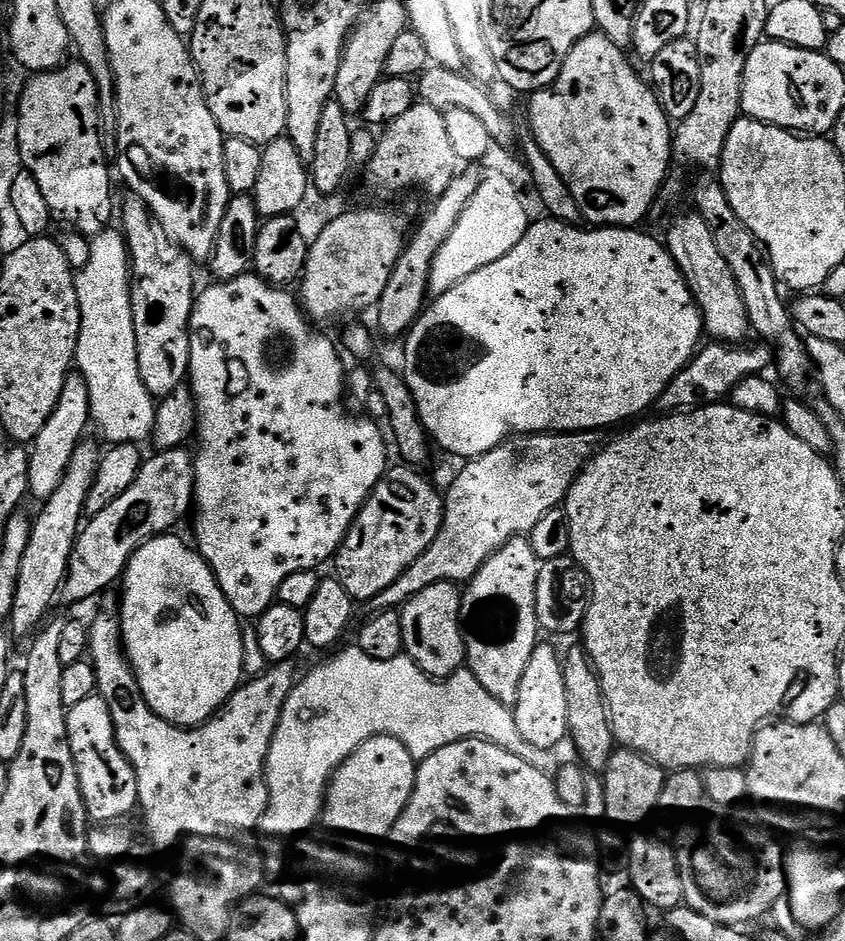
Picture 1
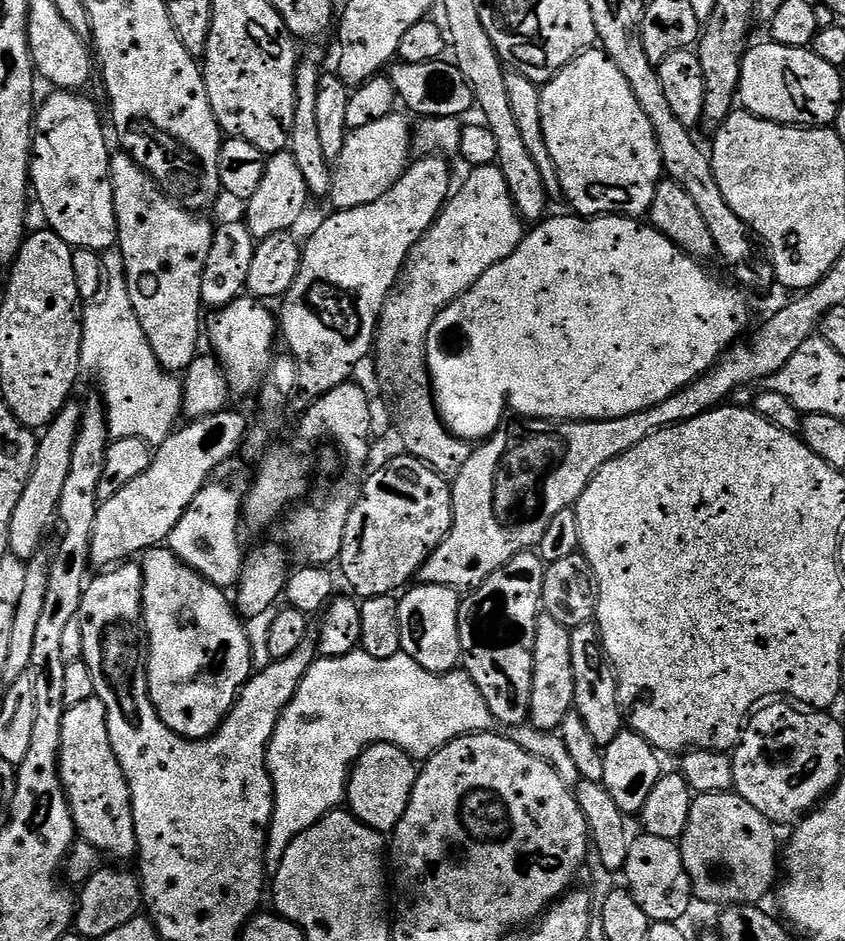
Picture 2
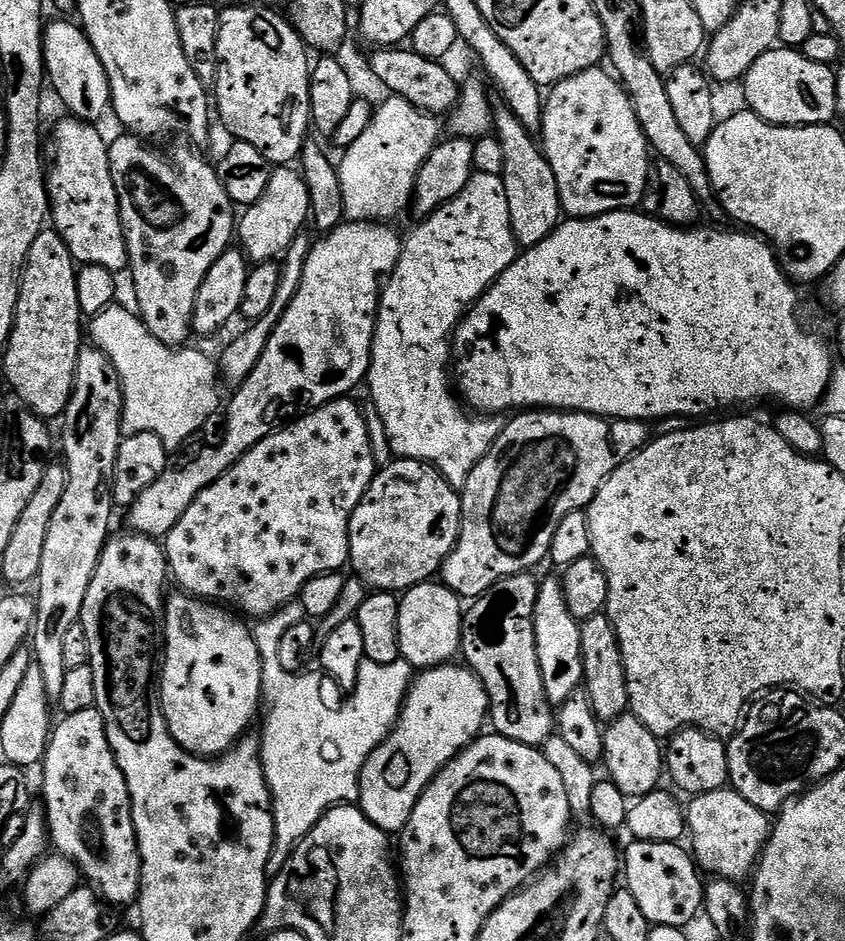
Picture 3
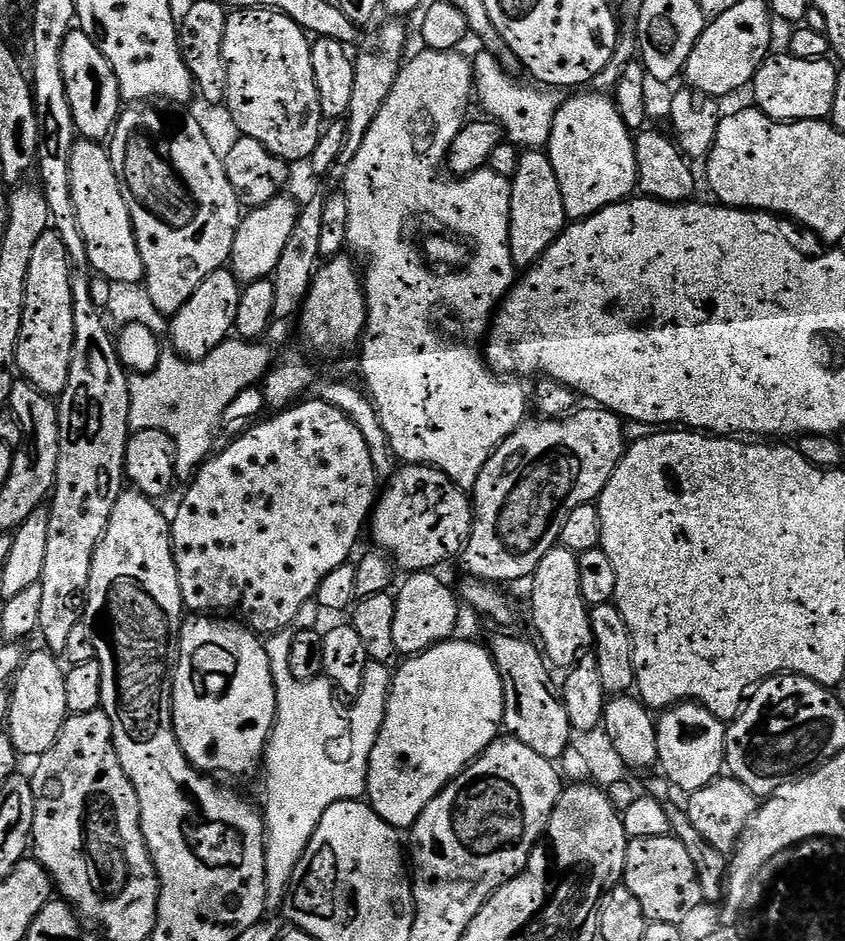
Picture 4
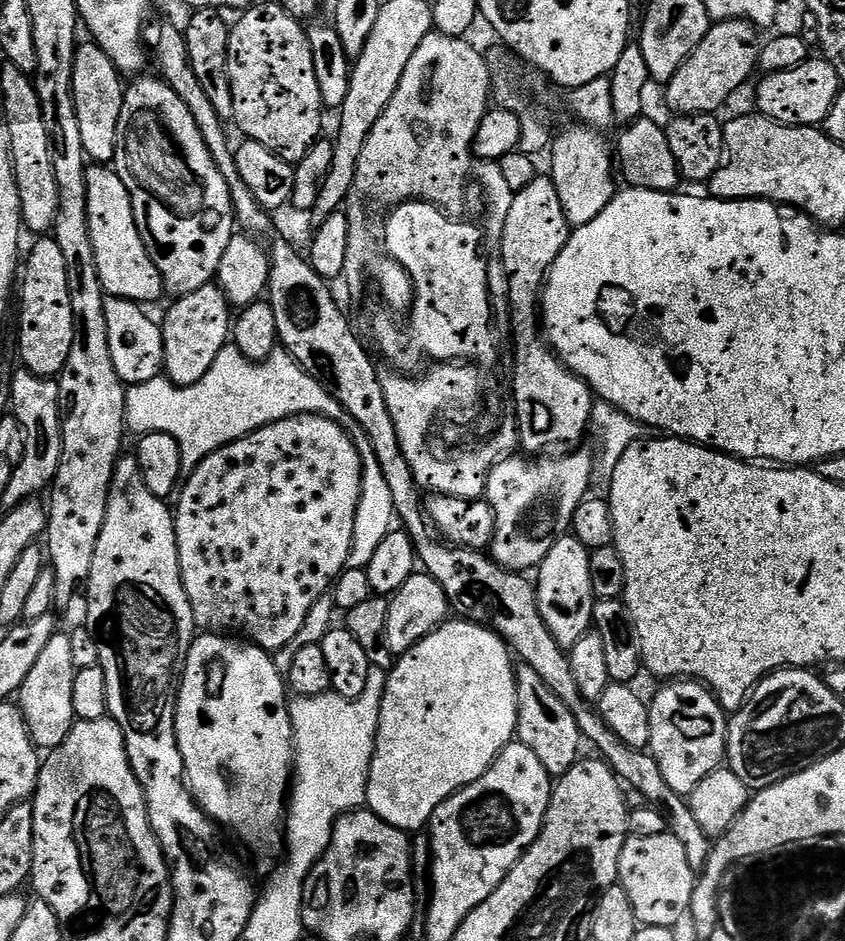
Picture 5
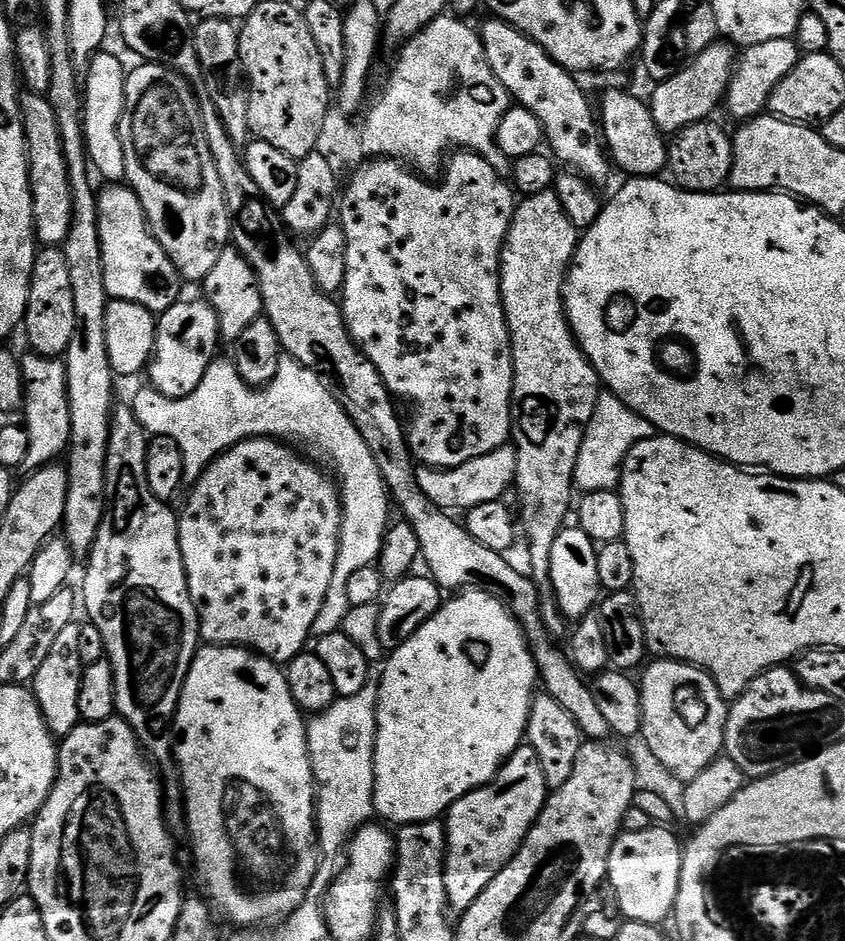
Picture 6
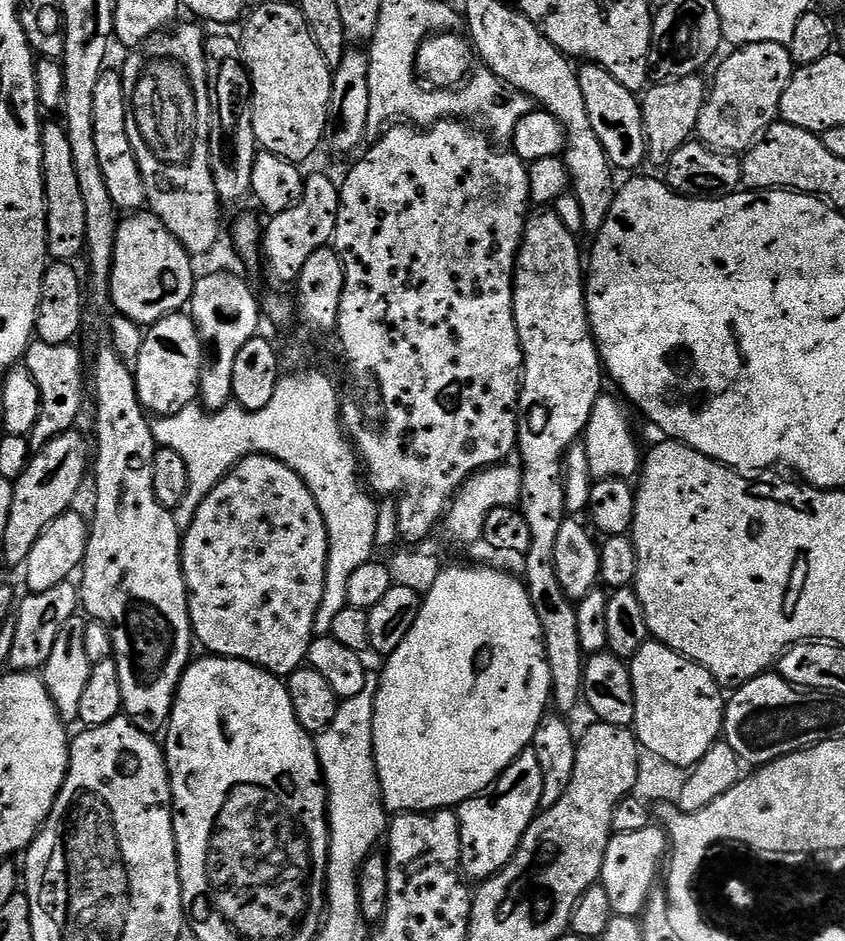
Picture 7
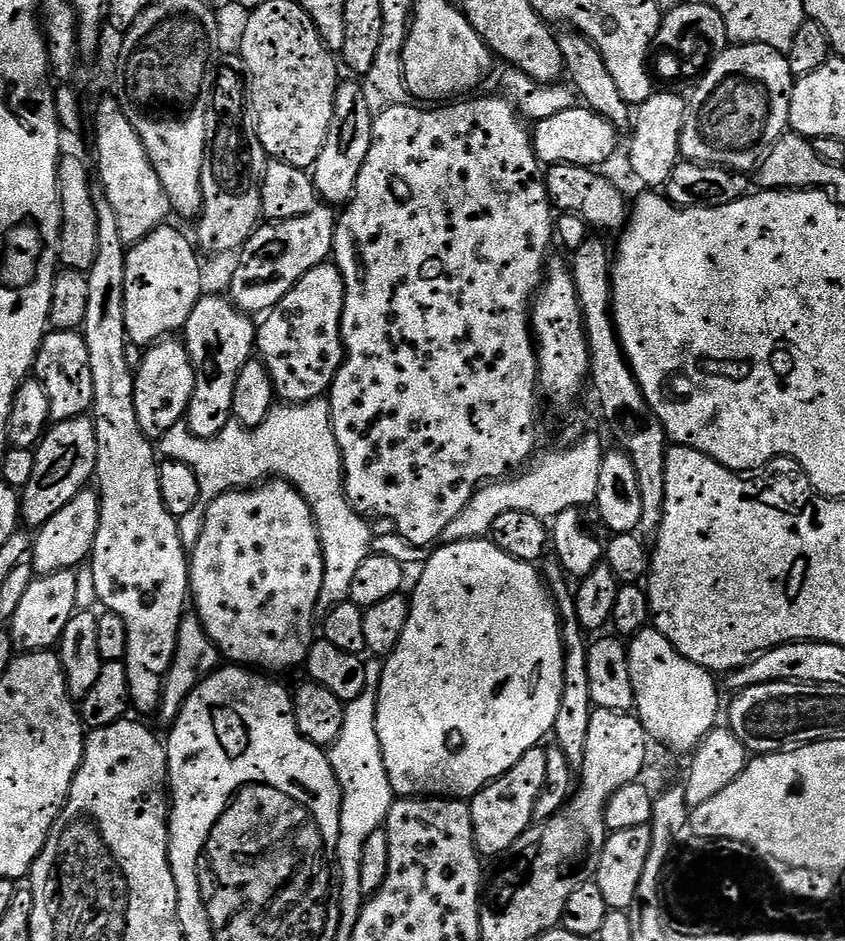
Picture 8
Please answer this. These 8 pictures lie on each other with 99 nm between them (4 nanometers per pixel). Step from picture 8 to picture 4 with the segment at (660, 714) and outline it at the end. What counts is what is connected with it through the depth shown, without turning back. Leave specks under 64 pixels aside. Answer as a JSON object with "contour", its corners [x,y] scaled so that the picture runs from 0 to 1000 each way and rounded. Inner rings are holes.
{"contour":[[[822,746],[801,748],[799,752],[789,753],[780,762],[776,770],[779,780],[779,816],[782,816],[785,828],[795,834],[796,838],[818,844],[844,833],[853,828],[859,816],[857,806],[858,766],[850,764],[833,749]]]}

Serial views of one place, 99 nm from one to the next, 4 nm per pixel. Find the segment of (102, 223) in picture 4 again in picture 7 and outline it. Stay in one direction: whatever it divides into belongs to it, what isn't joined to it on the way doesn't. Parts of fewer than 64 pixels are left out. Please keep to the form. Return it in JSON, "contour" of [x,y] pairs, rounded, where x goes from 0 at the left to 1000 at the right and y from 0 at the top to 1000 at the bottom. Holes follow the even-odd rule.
{"contour":[[[166,223],[148,228],[135,257],[131,326],[137,326],[141,335],[167,346],[186,344],[194,336],[214,330],[226,320],[227,305],[234,296],[227,279],[228,273],[218,265],[215,257],[196,244],[194,237],[180,224]]]}

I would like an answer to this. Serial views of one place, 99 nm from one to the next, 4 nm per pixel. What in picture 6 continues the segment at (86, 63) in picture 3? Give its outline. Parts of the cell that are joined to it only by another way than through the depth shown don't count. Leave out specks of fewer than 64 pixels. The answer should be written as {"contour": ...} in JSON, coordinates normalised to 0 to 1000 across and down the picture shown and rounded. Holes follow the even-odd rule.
{"contour":[[[120,53],[104,67],[102,80],[97,85],[97,126],[99,130],[99,160],[104,164],[105,175],[112,186],[120,187],[123,193],[142,193],[149,185],[149,168],[144,164],[142,131],[147,120],[149,100],[147,87],[149,71],[129,53]]]}

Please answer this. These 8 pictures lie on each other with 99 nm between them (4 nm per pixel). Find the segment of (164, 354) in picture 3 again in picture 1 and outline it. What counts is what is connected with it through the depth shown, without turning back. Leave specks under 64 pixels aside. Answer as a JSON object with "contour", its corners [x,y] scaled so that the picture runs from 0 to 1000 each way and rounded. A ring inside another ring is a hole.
{"contour":[[[129,240],[107,255],[107,278],[89,290],[90,311],[95,326],[95,354],[90,365],[89,390],[102,402],[107,410],[108,450],[118,454],[121,462],[129,473],[166,472],[174,469],[182,457],[186,426],[173,414],[168,397],[163,395],[163,368],[159,359],[156,341],[156,298],[154,296],[154,273],[151,258],[147,255],[146,245]]]}

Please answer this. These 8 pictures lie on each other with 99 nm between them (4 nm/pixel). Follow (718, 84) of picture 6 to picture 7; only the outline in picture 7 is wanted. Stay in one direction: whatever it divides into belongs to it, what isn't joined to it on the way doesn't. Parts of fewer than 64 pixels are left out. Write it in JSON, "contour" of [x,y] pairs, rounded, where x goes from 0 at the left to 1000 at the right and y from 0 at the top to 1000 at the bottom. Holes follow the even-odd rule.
{"contour":[[[832,80],[809,81],[806,85],[793,85],[781,87],[778,94],[768,92],[760,102],[760,114],[762,117],[762,137],[767,148],[768,171],[781,176],[789,175],[791,169],[808,153],[820,148],[826,121],[831,121],[833,103],[836,101],[836,85]]]}

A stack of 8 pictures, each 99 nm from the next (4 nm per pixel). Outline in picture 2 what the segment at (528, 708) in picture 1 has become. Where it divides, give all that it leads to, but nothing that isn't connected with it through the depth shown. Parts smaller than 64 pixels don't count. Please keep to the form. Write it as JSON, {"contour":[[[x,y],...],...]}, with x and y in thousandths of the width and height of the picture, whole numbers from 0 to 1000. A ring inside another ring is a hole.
{"contour":[[[640,654],[632,678],[632,729],[627,744],[627,769],[640,778],[658,778],[679,752],[679,704],[675,697],[677,673],[665,661]]]}

